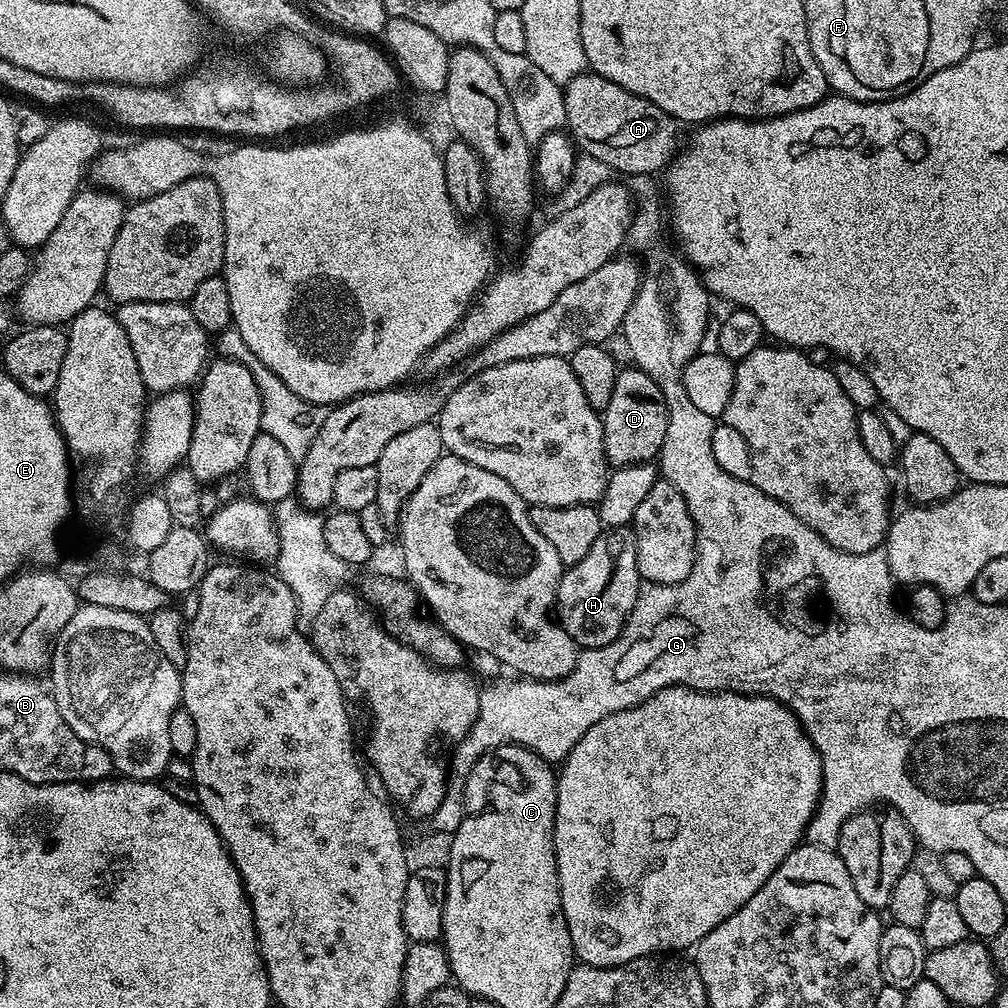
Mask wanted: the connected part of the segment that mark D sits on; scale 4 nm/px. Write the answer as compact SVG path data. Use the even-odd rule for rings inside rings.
M621 367L617 371L610 406L602 410L604 453L613 469L655 461L660 455L668 425L666 398L662 398L662 390L658 390L654 378L646 375L641 368L627 367Z

